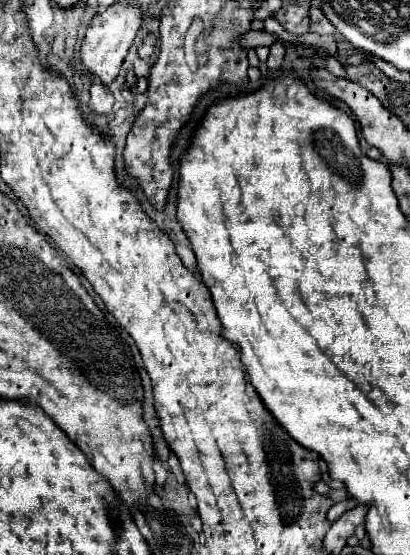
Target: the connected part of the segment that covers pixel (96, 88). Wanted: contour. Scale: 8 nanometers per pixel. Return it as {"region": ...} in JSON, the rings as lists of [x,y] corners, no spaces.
{"region":[[[91,83],[89,93],[91,93],[91,101],[89,101],[91,111],[95,111],[95,113],[99,113],[99,115],[111,113],[113,93],[111,93],[103,83]]]}

